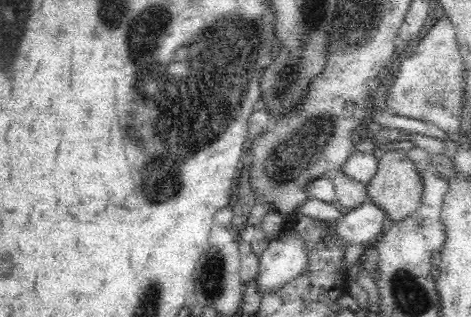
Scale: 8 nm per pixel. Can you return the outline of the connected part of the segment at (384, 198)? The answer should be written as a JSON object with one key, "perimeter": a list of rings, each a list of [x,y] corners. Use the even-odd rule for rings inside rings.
{"perimeter":[[[386,152],[379,160],[378,168],[373,179],[366,186],[367,200],[381,207],[385,212],[386,227],[397,224],[411,216],[421,204],[422,180],[413,162],[405,157],[403,152]]]}

